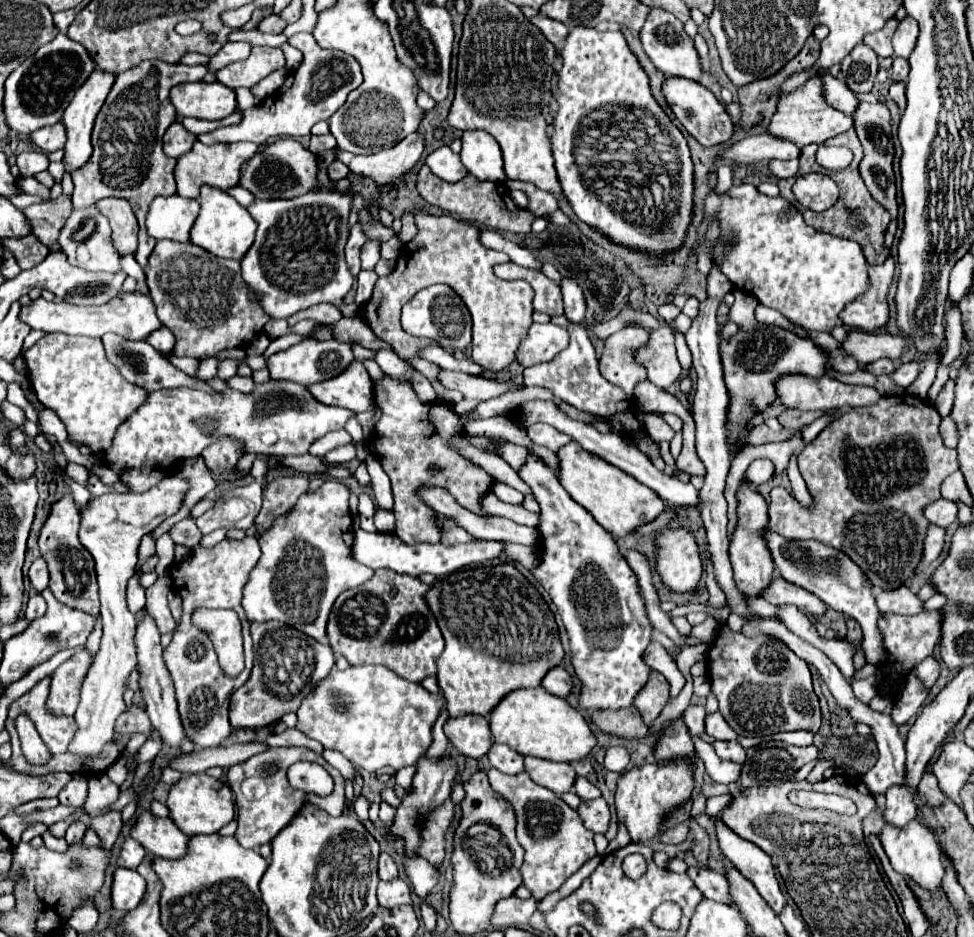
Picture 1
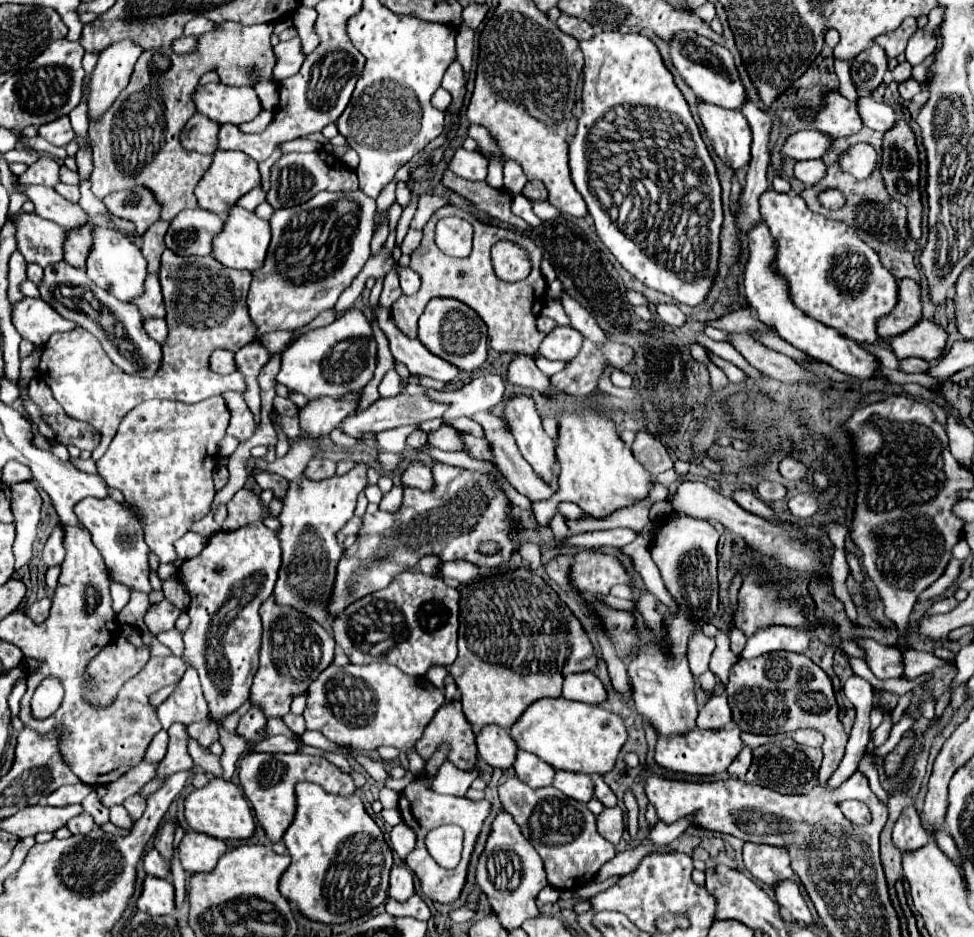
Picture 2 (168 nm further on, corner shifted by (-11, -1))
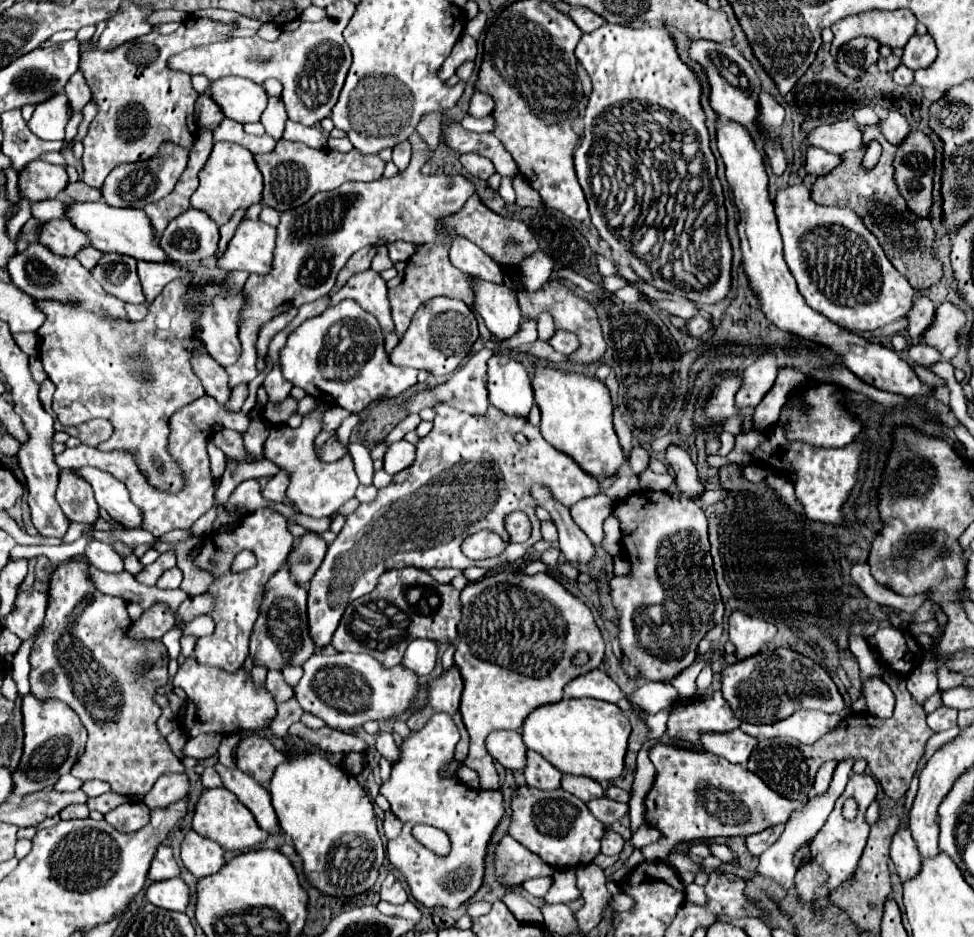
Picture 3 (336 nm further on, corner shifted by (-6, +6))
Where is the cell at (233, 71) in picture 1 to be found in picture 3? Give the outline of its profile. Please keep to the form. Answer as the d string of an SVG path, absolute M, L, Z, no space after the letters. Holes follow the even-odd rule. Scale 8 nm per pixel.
M188 18L172 34L150 32L136 40L128 40L112 50L100 50L88 42L80 42L80 70L98 102L98 114L84 136L84 174L82 180L92 188L102 188L104 178L112 168L124 162L148 160L154 156L164 140L172 140L184 148L192 148L196 122L194 102L198 92L184 72L168 72L168 58L194 46L228 40L234 24L222 24L208 18Z

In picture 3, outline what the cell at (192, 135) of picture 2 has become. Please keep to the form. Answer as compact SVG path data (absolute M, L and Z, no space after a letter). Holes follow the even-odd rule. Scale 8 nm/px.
M210 90L202 92L196 100L196 124L202 128L210 128L214 130L216 124L220 124L220 120L224 118L220 106L212 100Z

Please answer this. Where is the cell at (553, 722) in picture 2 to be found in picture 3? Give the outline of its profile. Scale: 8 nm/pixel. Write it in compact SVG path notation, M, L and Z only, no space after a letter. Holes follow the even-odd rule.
M562 700L560 704L548 704L536 708L524 722L522 738L528 750L542 754L552 766L564 774L588 776L596 782L612 782L624 770L624 756L628 748L630 722L624 712L610 702L602 700Z

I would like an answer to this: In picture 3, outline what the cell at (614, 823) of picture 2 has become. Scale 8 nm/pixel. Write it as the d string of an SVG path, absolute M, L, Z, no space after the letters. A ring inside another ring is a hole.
M608 830L606 836L604 836L604 840L602 840L602 850L600 852L606 854L606 856L614 856L614 854L620 854L622 846L624 846L622 836L616 834L616 832L612 832L612 830Z

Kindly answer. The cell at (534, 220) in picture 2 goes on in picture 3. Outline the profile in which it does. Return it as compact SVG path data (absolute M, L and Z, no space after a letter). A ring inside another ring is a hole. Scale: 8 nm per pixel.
M504 176L500 180L500 196L508 202L508 204L514 204L516 202L516 196L514 196L514 186L512 186L512 178L510 176Z

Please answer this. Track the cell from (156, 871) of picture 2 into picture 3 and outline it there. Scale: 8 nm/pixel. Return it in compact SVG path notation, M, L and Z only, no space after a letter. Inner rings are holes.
M162 844L156 852L156 860L152 860L152 868L148 872L148 878L150 878L150 882L162 882L162 880L176 878L176 876L180 876L180 866L174 860L172 848Z

